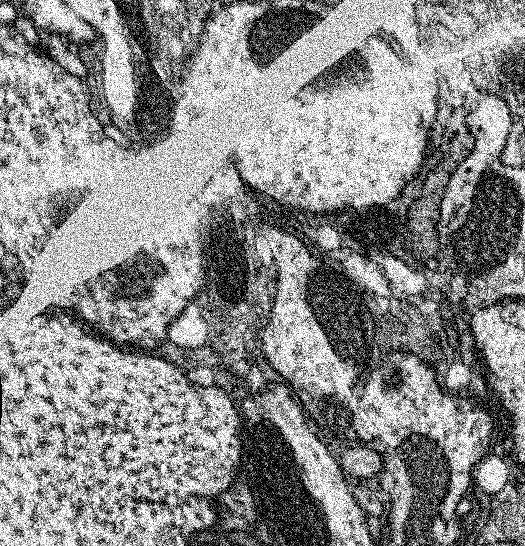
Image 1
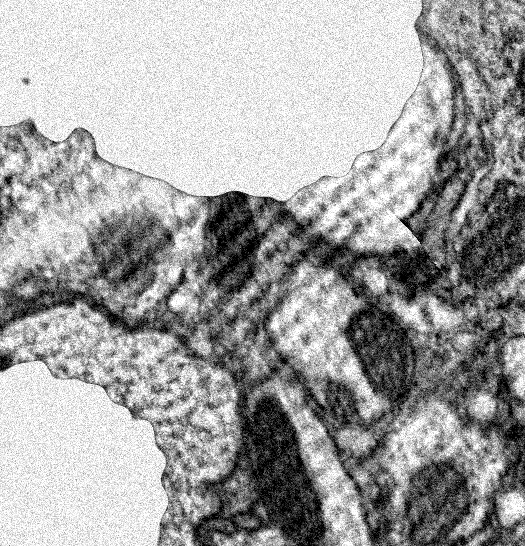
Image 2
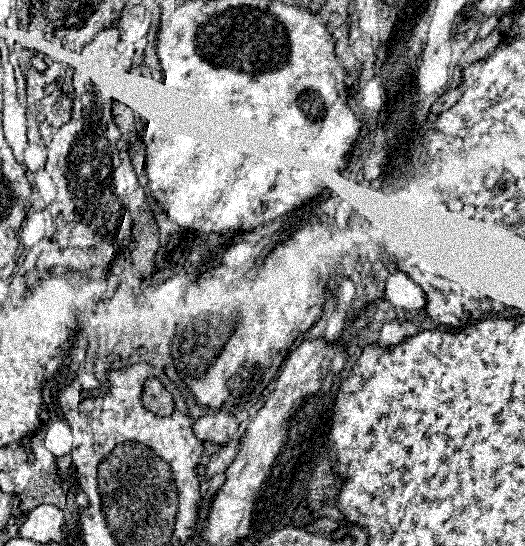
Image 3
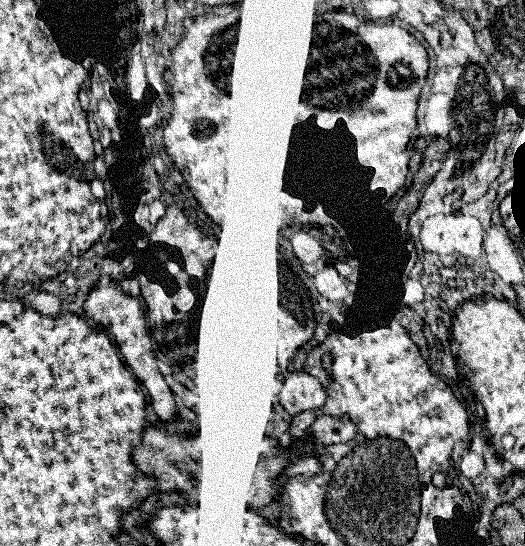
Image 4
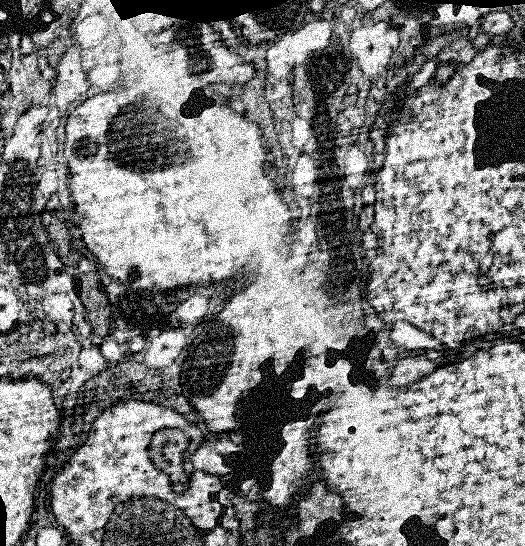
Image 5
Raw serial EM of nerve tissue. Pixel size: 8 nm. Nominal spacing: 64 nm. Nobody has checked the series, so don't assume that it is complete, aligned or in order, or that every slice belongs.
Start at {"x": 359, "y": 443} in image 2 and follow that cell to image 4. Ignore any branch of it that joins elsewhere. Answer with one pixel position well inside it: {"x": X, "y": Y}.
{"x": 301, "y": 392}

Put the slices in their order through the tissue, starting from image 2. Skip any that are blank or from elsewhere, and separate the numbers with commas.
2, 1, 3, 5, 4

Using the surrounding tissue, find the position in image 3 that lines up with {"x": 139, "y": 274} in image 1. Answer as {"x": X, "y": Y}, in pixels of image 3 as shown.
{"x": 466, "y": 205}

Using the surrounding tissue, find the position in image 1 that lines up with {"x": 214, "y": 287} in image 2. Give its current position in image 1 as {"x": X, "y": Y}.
{"x": 216, "y": 322}

